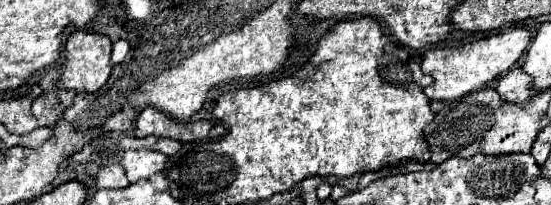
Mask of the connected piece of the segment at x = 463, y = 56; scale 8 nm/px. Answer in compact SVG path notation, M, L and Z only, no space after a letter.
M515 28L461 46L437 46L427 50L421 58L421 70L423 74L433 76L433 84L425 88L425 96L431 100L453 102L463 94L485 88L489 82L507 72L519 60L529 42L531 42L529 28Z

